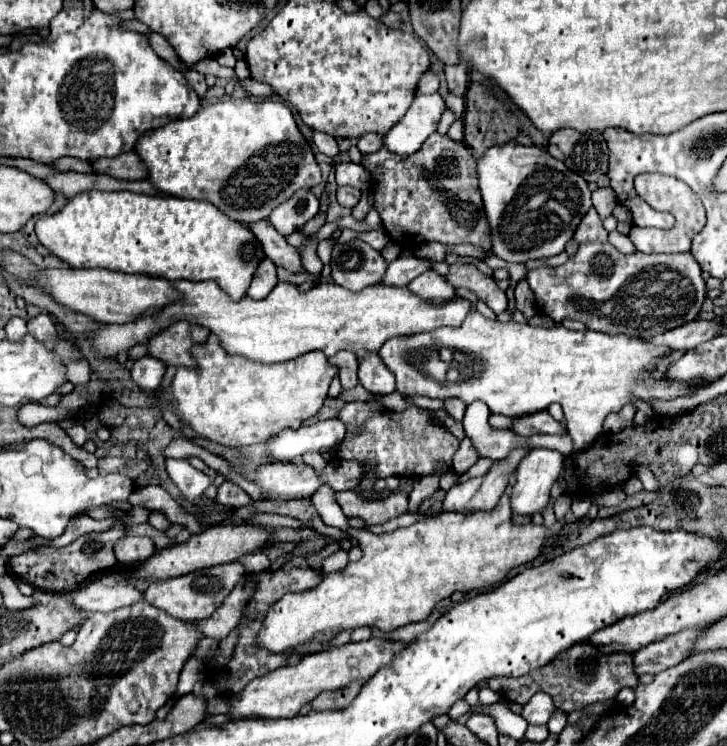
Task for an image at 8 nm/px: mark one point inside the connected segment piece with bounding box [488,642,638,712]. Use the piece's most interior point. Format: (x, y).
(582, 675)

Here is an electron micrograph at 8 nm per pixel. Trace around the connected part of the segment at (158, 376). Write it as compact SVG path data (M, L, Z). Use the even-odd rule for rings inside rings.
M146 354L140 360L136 360L132 368L132 380L142 390L156 390L166 374L166 364L162 360L156 360L154 356Z

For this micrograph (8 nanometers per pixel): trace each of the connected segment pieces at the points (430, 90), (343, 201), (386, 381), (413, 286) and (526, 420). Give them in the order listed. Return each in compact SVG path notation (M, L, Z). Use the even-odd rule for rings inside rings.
M428 70L426 76L420 78L416 92L418 92L418 94L434 94L434 92L438 92L438 88L440 88L438 76L436 76L432 70Z
M340 186L338 192L336 192L336 198L338 198L338 204L340 206L352 208L360 200L360 190L358 188L352 188L352 186Z
M366 352L358 356L358 378L360 384L372 394L390 394L396 390L394 374L386 368L382 358L374 352Z
M434 270L420 274L416 280L412 280L408 284L408 288L424 300L434 300L434 298L436 300L450 300L450 296L454 296L454 288L448 284L448 280L444 280Z
M540 410L534 414L526 414L520 418L514 418L510 426L518 436L528 436L528 434L566 434L564 424L556 422L548 410Z

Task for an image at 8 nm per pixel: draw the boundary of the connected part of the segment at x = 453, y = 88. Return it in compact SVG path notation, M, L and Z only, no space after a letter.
M460 62L456 66L446 66L444 72L446 72L446 82L450 92L454 92L456 96L464 96L468 88L468 66Z

